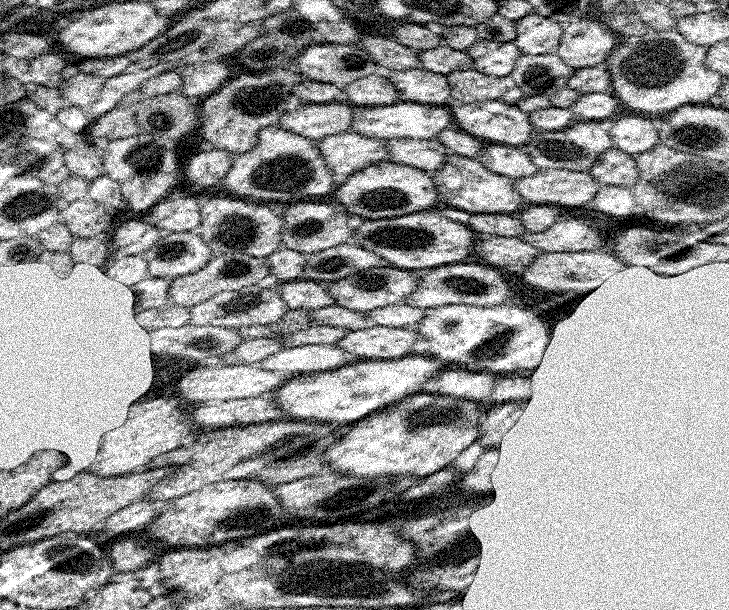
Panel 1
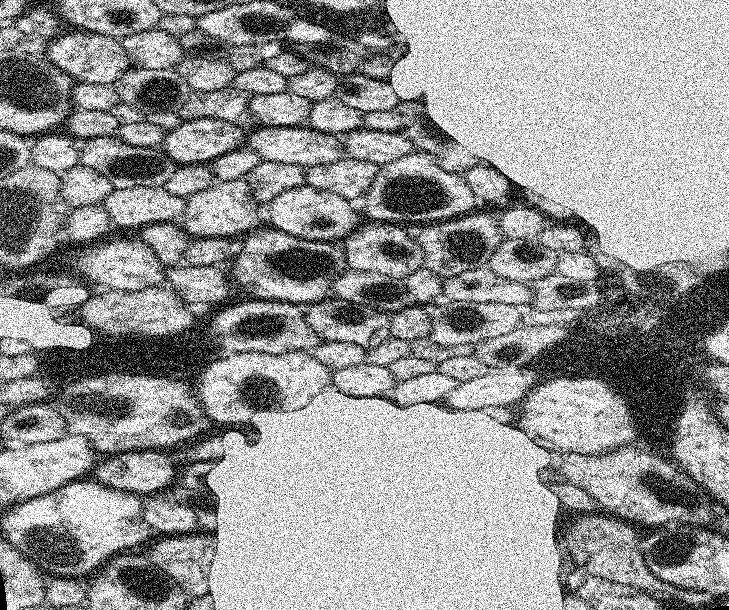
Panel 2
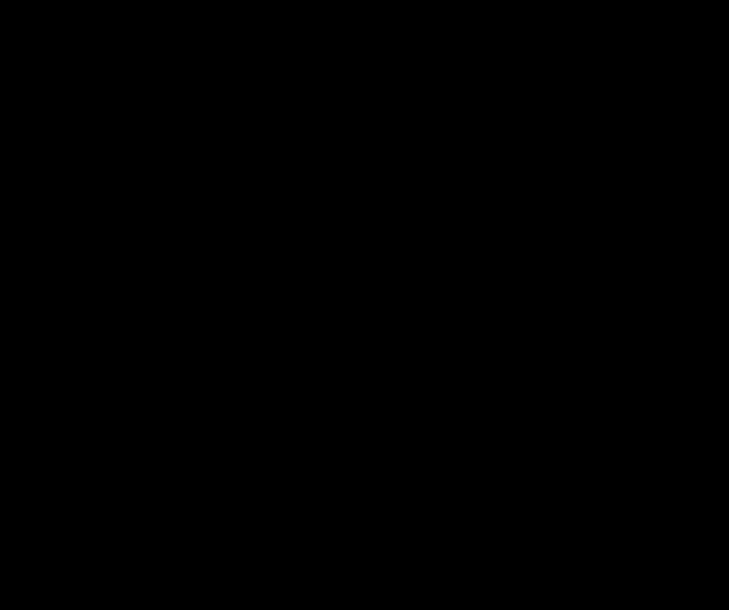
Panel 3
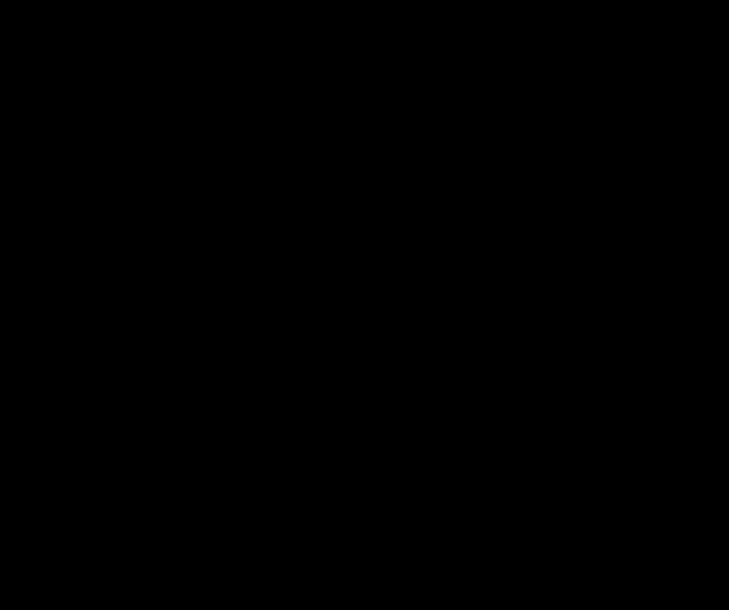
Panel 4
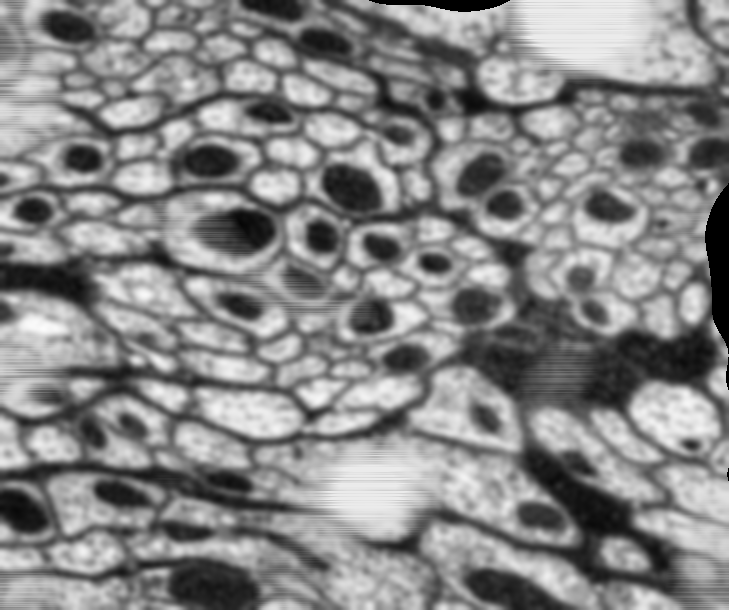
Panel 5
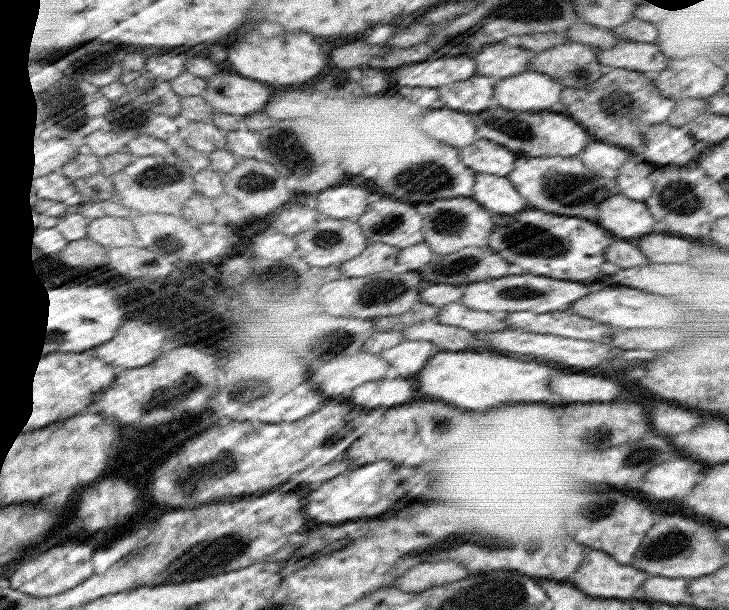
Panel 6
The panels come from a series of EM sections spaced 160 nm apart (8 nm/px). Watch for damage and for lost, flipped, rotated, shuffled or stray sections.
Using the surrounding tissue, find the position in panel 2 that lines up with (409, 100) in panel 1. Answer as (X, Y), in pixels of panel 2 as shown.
(307, 120)

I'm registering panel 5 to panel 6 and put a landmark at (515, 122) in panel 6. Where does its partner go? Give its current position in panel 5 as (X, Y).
(250, 113)

